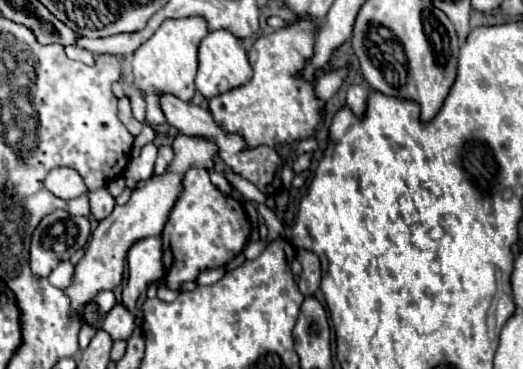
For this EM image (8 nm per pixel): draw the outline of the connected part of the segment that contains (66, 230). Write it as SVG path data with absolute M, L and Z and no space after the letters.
M56 210L42 218L42 222L36 226L32 234L30 244L30 268L36 276L48 276L60 262L68 260L76 250L84 248L90 238L90 220L86 216L72 218L64 210Z

